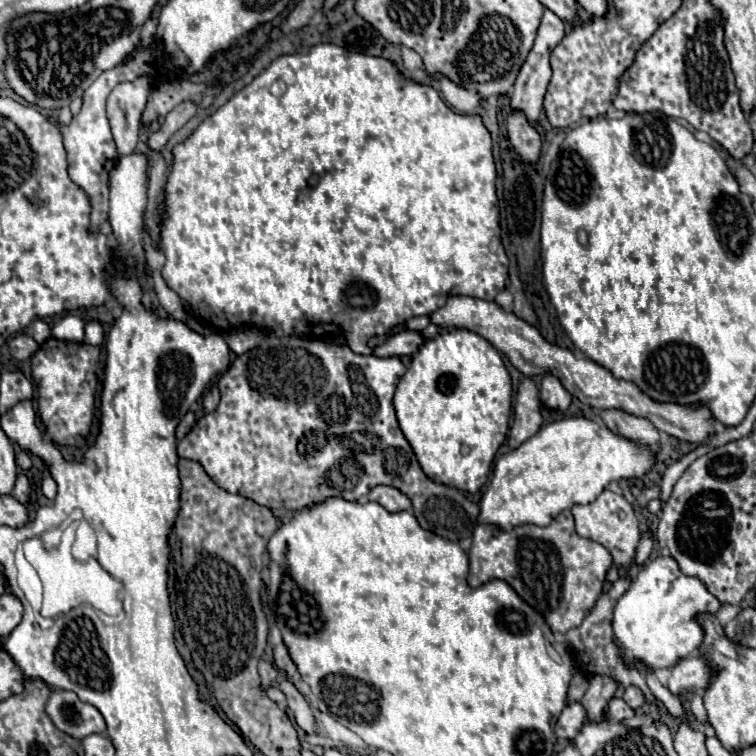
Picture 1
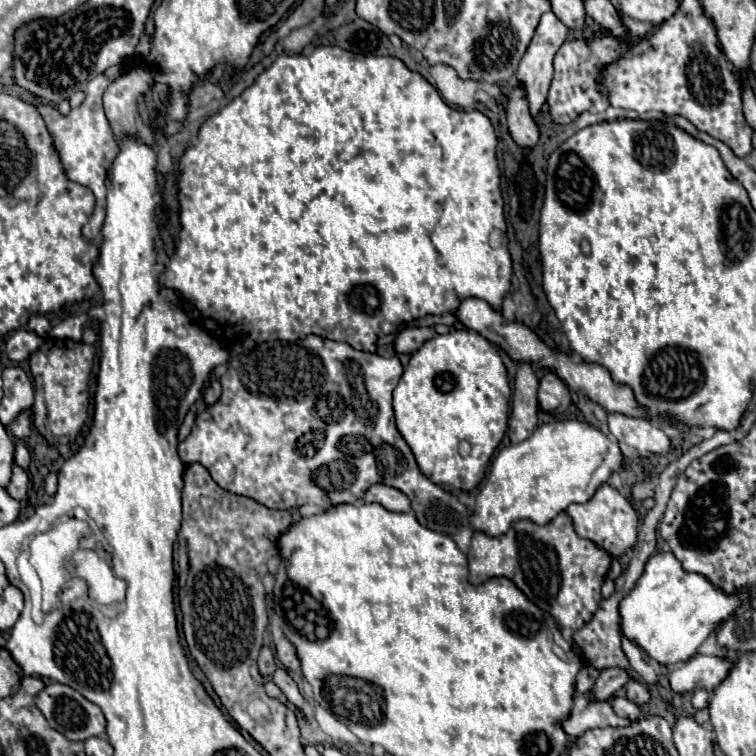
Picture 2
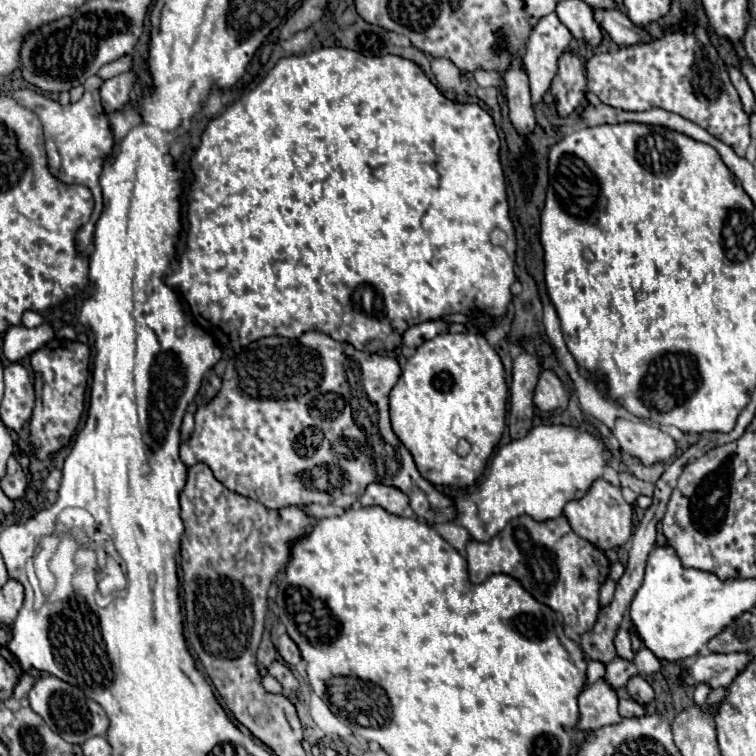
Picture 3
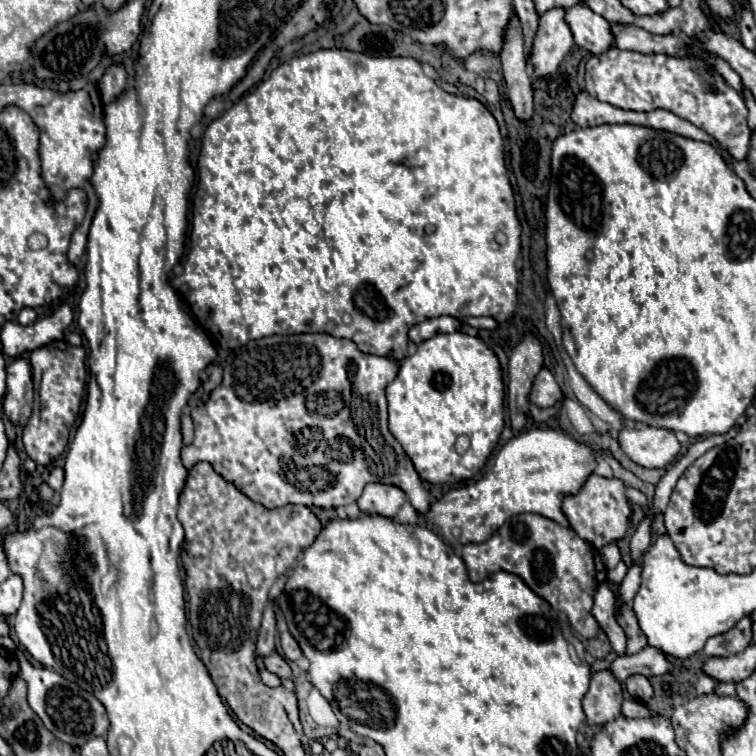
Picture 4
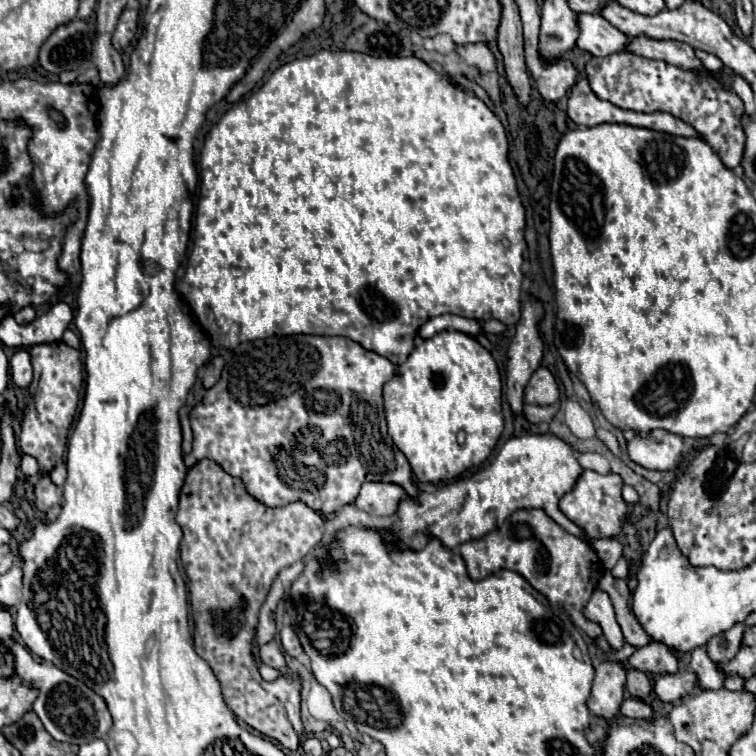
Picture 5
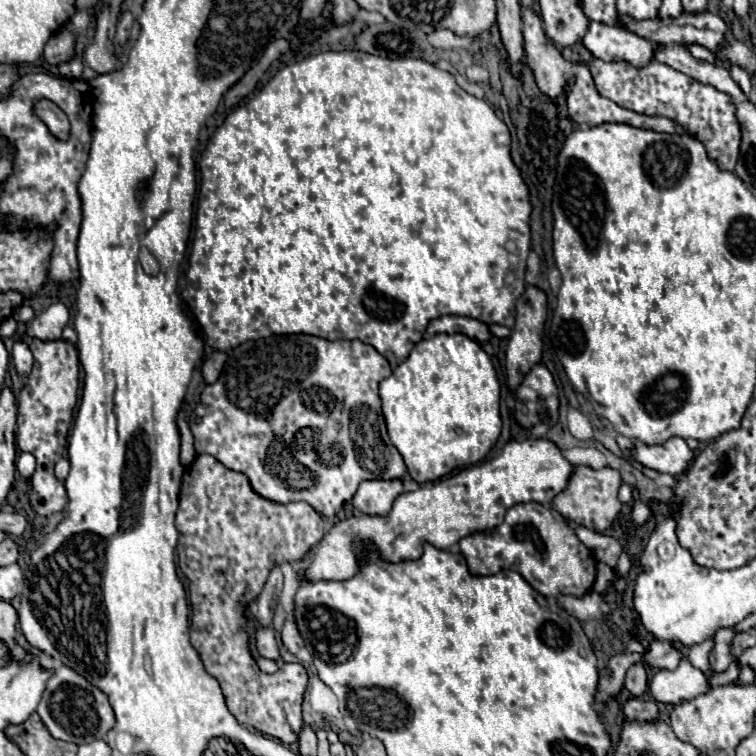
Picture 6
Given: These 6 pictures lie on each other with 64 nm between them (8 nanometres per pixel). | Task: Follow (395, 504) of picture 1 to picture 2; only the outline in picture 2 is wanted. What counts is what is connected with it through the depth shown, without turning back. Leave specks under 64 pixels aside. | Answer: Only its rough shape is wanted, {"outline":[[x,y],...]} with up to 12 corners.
{"outline":[[372,484],[364,502],[390,512],[408,512],[410,500],[386,484]]}

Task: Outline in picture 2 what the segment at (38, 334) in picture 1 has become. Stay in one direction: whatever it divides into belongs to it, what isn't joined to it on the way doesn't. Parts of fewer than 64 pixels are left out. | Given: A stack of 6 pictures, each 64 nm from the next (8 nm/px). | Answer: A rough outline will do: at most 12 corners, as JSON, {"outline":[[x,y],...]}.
{"outline":[[34,314],[28,328],[40,336],[46,336],[50,324],[44,316]]}

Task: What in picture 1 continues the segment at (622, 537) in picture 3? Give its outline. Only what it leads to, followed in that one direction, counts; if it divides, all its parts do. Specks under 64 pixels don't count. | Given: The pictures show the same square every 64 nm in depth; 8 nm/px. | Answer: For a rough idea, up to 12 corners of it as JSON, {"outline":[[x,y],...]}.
{"outline":[[604,490],[574,506],[578,536],[632,566],[638,518],[622,494]]}

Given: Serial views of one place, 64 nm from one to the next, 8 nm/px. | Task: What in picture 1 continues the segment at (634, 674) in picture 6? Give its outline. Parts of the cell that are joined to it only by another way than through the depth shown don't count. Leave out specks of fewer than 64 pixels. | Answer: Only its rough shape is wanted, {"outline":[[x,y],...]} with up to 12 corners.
{"outline":[[626,688],[624,700],[634,710],[646,700],[640,688]]}

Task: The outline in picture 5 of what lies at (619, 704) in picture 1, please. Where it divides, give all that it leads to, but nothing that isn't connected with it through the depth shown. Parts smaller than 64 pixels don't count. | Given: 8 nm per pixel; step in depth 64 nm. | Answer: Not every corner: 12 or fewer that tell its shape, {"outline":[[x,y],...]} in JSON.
{"outline":[[624,700],[620,712],[628,718],[652,718],[652,706],[638,700]]}

